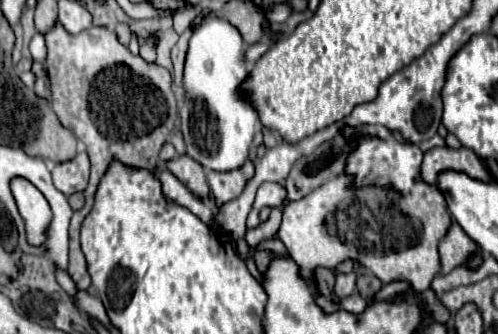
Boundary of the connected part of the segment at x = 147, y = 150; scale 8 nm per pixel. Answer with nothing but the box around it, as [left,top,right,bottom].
[45,23,177,269]

